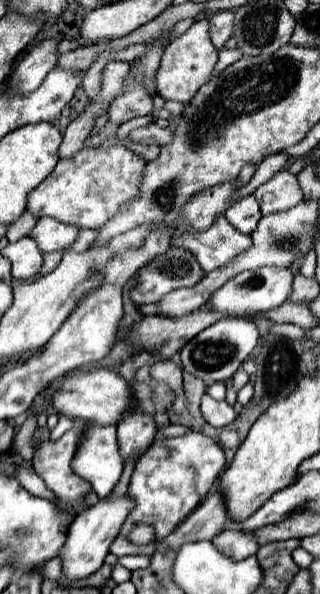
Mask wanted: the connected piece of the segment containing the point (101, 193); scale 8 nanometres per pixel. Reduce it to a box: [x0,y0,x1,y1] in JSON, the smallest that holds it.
[26,145,146,229]

